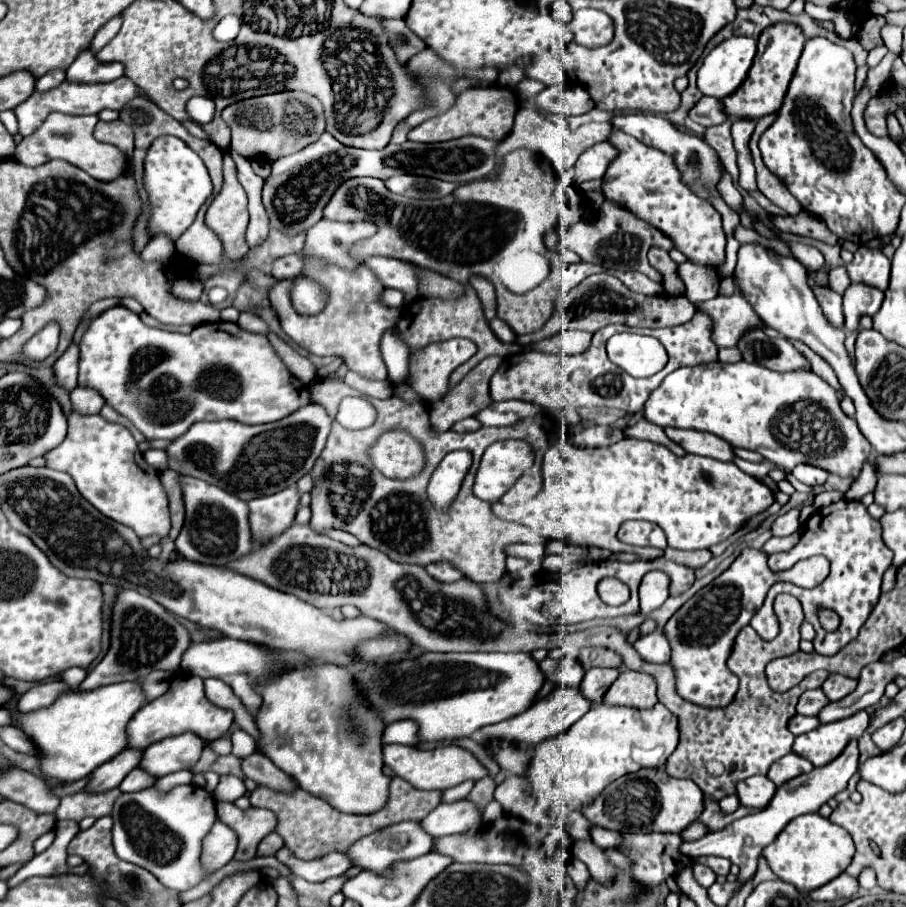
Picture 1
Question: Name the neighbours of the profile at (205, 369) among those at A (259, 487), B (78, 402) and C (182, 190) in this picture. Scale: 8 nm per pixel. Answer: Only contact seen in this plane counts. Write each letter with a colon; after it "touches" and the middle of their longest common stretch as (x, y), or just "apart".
A: touches (239, 421)
B: touches (95, 390)
C: apart

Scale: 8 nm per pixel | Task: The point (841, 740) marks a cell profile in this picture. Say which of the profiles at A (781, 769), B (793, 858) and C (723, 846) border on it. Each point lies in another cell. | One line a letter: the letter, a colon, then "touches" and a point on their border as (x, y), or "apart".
A: touches (804, 758)
B: apart
C: touches (837, 756)

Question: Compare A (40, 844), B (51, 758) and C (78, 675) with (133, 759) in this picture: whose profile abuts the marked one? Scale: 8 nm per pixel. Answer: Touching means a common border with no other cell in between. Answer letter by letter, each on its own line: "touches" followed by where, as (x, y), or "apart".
A: apart
B: touches (108, 760)
C: apart

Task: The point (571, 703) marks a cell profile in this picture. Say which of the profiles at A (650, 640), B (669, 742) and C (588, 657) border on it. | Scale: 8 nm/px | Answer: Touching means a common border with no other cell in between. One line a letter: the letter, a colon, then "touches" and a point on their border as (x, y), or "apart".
A: apart
B: touches (550, 738)
C: apart

